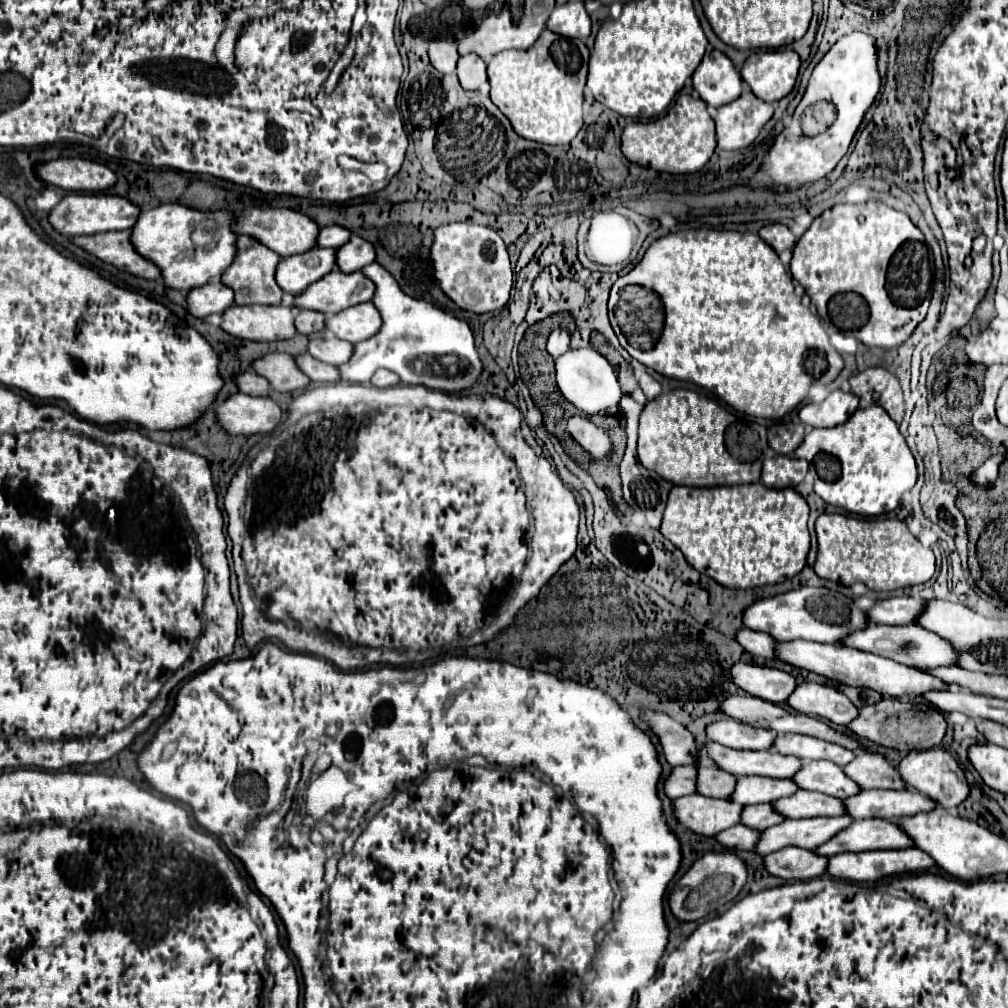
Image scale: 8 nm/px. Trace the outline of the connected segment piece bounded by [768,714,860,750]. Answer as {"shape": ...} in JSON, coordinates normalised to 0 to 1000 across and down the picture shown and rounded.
{"shape":[[[782,708],[776,712],[768,712],[762,716],[762,722],[768,724],[770,728],[778,728],[778,726],[792,726],[792,728],[800,728],[800,730],[808,730],[808,732],[815,732],[815,734],[823,734],[829,738],[835,738],[843,744],[853,744],[853,736],[841,728],[833,728],[825,722],[821,722],[819,718],[815,718],[810,712],[802,712],[798,708]]]}

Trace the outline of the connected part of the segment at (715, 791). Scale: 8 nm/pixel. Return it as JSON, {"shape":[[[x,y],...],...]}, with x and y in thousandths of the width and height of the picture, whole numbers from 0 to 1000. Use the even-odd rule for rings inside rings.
{"shape":[[[692,760],[692,772],[690,772],[690,786],[702,792],[722,792],[724,786],[728,786],[730,770],[724,770],[722,766],[716,766],[708,760]]]}

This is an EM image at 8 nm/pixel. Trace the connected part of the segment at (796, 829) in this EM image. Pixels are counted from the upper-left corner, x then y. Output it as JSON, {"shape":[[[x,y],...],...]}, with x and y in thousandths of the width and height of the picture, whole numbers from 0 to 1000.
{"shape":[[[843,810],[829,812],[798,812],[798,813],[778,813],[766,821],[754,825],[754,831],[748,839],[750,847],[760,849],[780,839],[792,839],[800,843],[808,843],[835,821],[843,817]]]}

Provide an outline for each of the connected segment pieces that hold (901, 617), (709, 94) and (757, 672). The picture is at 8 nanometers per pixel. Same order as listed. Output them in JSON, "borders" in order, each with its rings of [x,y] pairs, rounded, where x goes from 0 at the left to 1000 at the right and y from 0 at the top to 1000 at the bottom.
{"borders":[[[[903,591],[881,593],[881,595],[867,599],[859,607],[859,611],[867,619],[883,619],[883,621],[907,619],[907,611],[911,611],[911,607],[915,607],[915,599],[919,599],[919,597],[907,595]]],[[[708,50],[706,58],[696,58],[694,65],[690,67],[688,75],[688,89],[694,97],[708,107],[714,107],[726,99],[730,99],[736,91],[736,77],[730,71],[728,63],[722,56]]],[[[732,657],[724,663],[724,673],[738,687],[762,694],[766,698],[780,696],[780,690],[788,687],[790,675],[782,667],[750,659]]]]}

